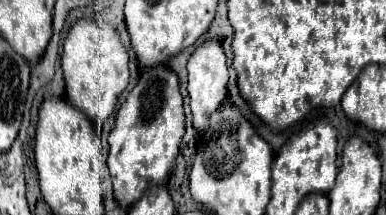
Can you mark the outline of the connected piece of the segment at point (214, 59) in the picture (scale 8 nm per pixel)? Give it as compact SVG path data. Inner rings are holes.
M207 40L203 46L199 46L187 62L187 72L189 72L189 82L187 82L187 92L189 92L189 106L191 106L191 116L193 116L193 128L203 130L209 122L209 116L219 110L219 106L227 98L227 58L221 48L221 40Z

